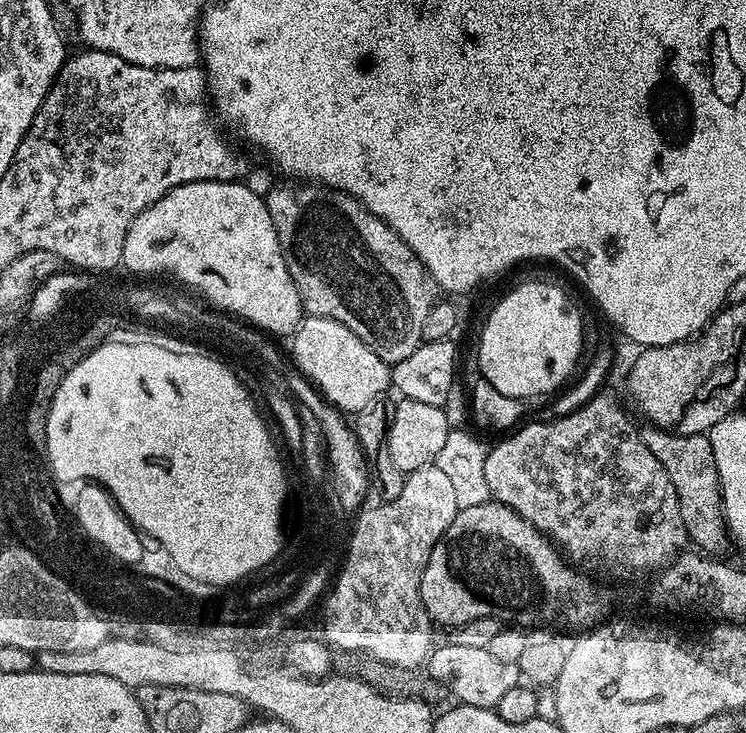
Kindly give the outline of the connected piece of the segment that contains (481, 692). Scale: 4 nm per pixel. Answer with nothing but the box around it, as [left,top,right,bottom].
[426,642,522,709]

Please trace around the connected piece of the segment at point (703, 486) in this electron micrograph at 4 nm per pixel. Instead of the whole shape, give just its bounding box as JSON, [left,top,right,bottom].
[651,434,730,554]

